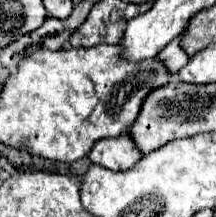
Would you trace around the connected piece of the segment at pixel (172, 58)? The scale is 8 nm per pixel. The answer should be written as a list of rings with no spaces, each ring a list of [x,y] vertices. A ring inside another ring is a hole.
[[[182,34],[176,36],[172,42],[168,42],[168,46],[164,46],[164,50],[158,54],[158,58],[168,66],[168,70],[172,70],[172,74],[184,68],[184,64],[190,60],[190,56],[182,50],[180,40],[182,40]]]

